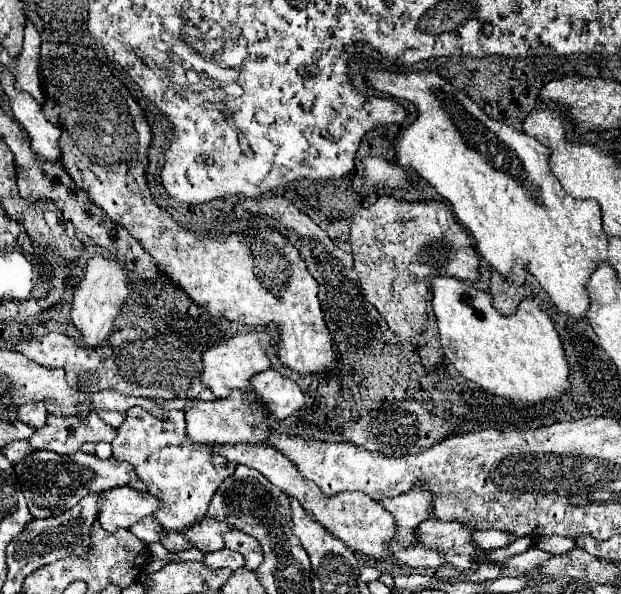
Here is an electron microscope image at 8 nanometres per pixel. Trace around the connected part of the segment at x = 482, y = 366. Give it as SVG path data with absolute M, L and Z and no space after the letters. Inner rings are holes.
M433 277L431 279L431 307L437 319L437 331L441 347L447 359L453 363L457 373L467 381L475 383L483 391L507 399L511 403L535 405L545 401L555 401L561 395L569 393L569 365L565 361L565 351L561 339L553 327L553 321L547 313L543 313L531 299L521 301L517 313L513 317L503 317L495 307L491 295L475 289L467 281L459 281L455 277Z

